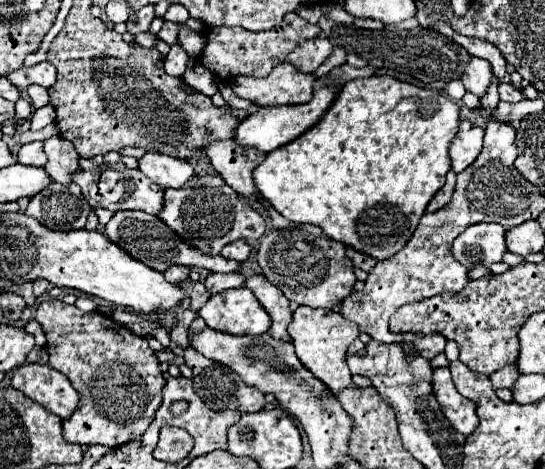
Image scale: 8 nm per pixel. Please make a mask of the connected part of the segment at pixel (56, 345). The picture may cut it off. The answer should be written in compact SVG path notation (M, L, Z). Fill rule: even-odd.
M44 300L42 304L36 306L34 318L40 322L48 340L46 344L50 352L48 364L54 370L62 372L72 382L74 390L80 396L80 402L74 414L62 422L64 440L70 444L80 444L80 446L102 444L102 446L116 448L120 444L136 440L142 432L146 432L148 424L152 422L152 416L162 404L162 386L164 386L164 380L150 378L150 370L160 370L158 366L160 362L154 350L148 346L148 342L142 336L136 336L126 326L116 324L108 316L102 316L98 312L82 312L76 306L64 304L62 300Z

